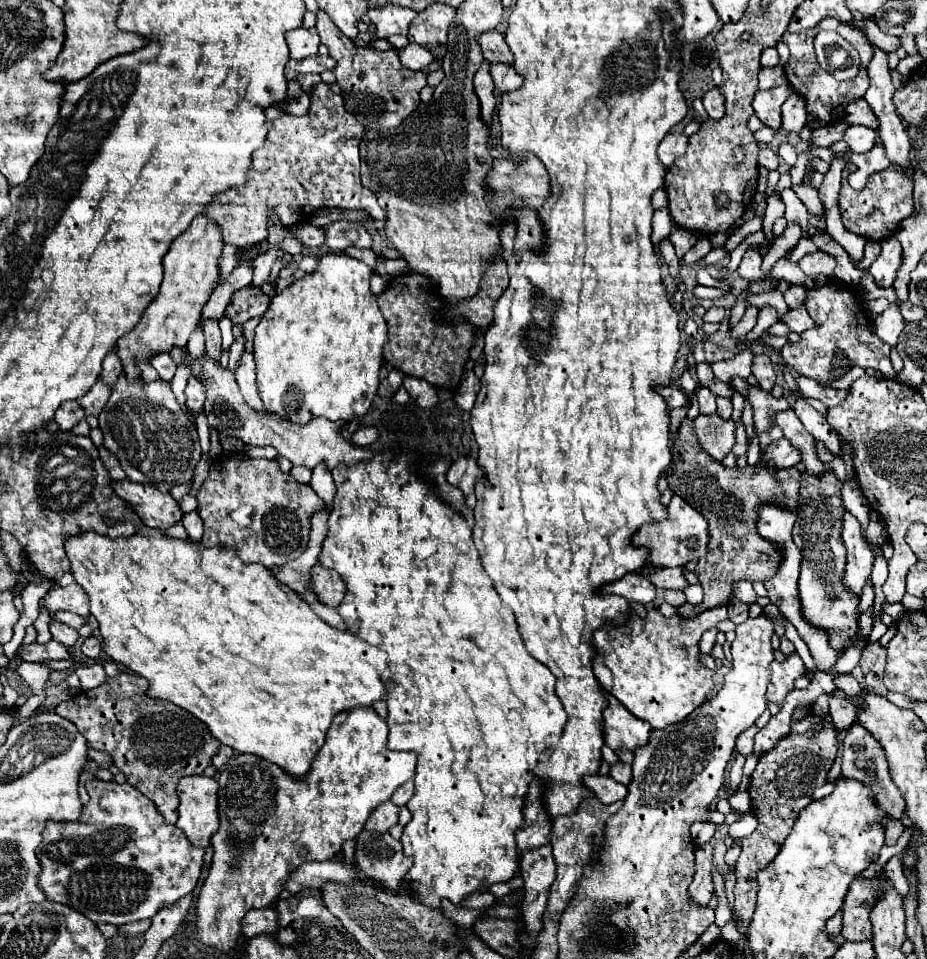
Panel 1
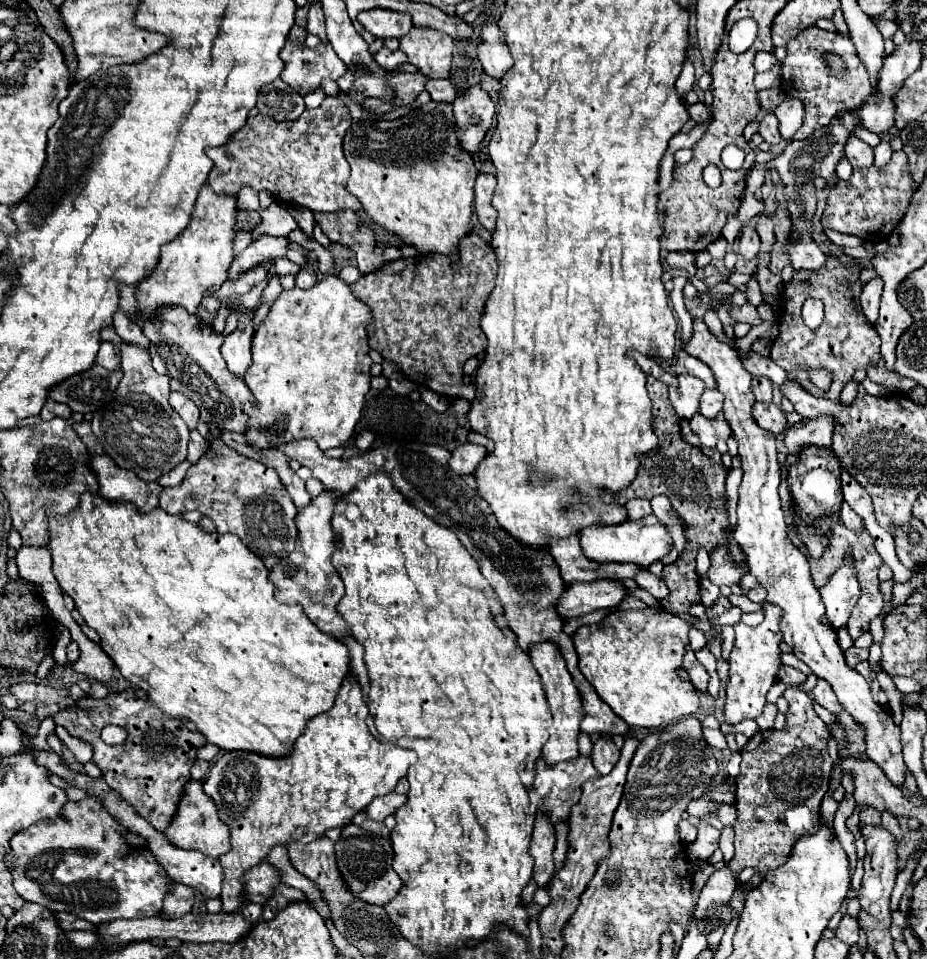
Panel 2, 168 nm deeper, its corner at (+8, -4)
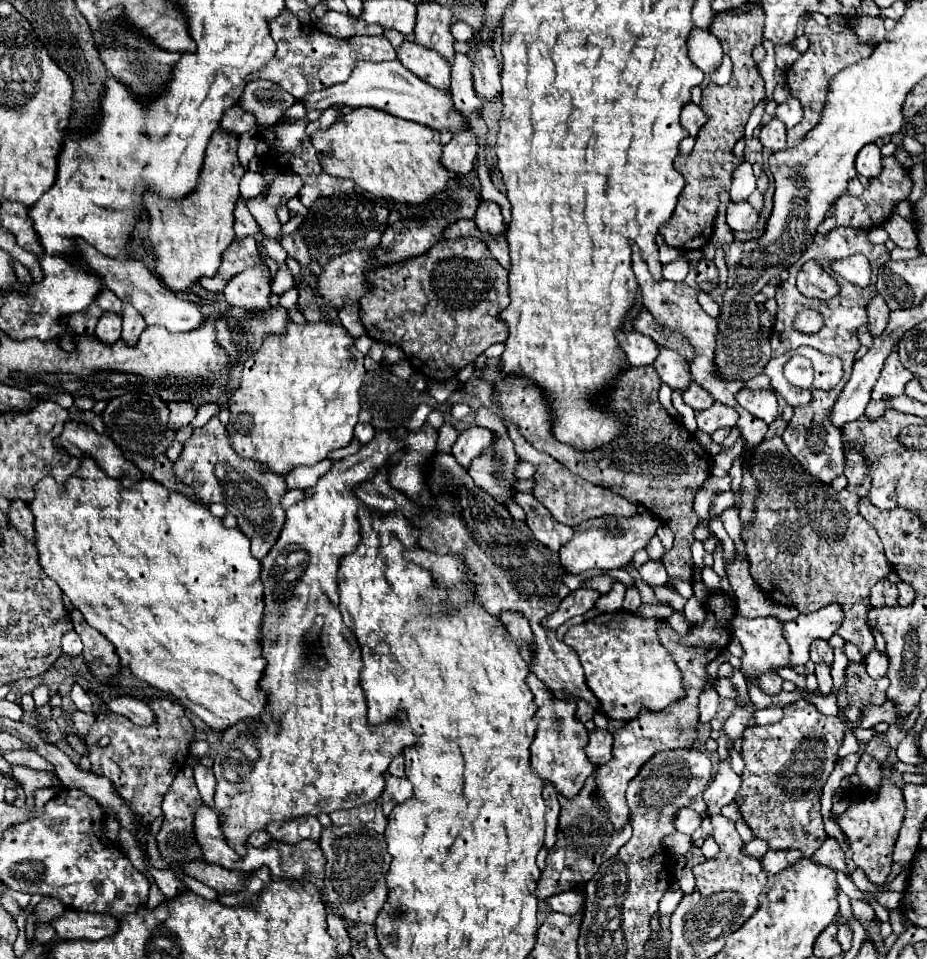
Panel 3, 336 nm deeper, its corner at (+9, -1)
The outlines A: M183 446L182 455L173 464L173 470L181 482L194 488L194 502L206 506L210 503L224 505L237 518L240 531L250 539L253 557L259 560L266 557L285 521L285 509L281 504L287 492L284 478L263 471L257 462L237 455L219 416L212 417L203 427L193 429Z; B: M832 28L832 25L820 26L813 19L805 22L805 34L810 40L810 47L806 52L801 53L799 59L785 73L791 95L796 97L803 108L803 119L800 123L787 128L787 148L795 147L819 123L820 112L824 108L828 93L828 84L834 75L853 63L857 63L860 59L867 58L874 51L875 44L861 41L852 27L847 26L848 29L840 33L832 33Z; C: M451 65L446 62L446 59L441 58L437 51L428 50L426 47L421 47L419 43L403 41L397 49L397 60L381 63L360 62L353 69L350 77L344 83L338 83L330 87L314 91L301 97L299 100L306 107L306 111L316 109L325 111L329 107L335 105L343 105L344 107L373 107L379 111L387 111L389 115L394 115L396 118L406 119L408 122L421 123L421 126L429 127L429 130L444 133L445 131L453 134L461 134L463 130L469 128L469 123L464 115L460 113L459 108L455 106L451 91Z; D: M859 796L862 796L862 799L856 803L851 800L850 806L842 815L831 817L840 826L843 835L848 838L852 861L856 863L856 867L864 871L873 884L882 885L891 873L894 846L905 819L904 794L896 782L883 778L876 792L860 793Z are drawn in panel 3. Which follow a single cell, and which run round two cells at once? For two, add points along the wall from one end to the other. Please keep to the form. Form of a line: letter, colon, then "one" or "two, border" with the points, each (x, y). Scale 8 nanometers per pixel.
A: one
B: one
C: two, border (397, 61), (430, 85), (448, 90)
D: one

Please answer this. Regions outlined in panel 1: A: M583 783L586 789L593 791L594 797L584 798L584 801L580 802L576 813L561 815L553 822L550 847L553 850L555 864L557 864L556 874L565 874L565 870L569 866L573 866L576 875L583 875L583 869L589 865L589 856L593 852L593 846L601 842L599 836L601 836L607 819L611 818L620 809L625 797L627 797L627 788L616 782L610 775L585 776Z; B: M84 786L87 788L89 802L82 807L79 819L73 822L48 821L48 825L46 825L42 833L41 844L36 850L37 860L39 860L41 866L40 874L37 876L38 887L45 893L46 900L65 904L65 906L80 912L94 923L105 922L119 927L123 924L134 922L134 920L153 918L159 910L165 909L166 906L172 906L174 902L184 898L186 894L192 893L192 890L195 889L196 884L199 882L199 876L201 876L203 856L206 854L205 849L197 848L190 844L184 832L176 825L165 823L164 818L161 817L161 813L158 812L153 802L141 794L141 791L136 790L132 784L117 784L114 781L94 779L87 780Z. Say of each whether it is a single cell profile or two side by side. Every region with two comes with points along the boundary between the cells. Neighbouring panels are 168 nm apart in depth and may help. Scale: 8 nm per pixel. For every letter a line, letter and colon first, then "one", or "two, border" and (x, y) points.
A: two, border (594, 797), (604, 803), (623, 800)
B: one

